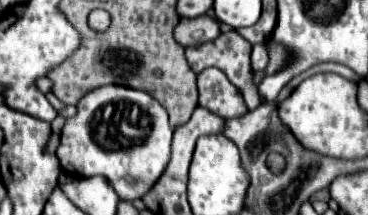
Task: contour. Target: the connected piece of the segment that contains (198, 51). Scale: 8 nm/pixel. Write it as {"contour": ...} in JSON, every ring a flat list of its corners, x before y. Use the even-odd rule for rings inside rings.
{"contour":[[228,31,228,33,220,33,218,39,210,41,210,43,202,43,202,45,196,45,196,47,186,47,186,61,196,74,208,67,218,67,220,71,224,71,226,77,230,79,230,83,236,85,242,91,242,95,246,95,247,107,254,110,262,101,260,101,260,95,258,95,258,87,252,83,250,49,252,49,252,45,246,39,242,39,236,31]]}

